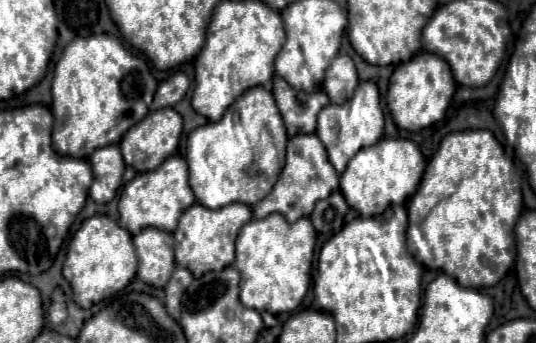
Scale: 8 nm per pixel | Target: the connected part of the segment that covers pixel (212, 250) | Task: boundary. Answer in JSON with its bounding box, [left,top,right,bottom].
[174,203,252,277]

